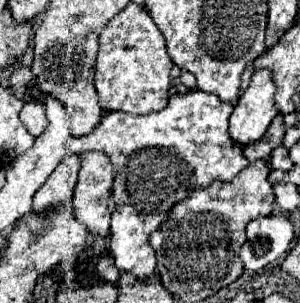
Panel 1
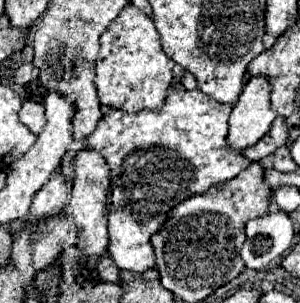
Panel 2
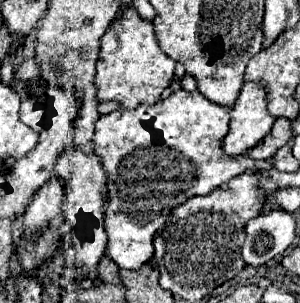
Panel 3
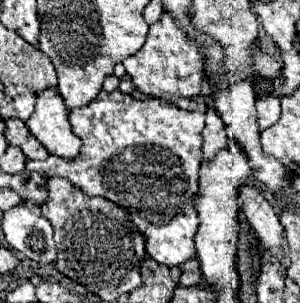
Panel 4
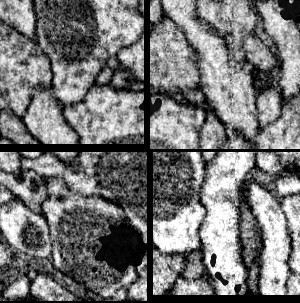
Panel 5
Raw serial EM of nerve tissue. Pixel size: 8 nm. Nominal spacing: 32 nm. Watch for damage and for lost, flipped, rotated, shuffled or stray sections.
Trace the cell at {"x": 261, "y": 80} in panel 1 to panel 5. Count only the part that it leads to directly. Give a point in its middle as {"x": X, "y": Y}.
{"x": 45, "y": 122}

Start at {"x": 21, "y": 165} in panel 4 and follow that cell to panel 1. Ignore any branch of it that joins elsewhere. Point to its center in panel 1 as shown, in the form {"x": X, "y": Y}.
{"x": 280, "y": 160}

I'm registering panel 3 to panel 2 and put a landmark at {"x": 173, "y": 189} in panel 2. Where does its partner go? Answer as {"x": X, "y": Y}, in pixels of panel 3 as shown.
{"x": 173, "y": 189}

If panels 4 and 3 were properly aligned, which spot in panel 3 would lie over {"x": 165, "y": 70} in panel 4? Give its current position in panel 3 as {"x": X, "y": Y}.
{"x": 134, "y": 70}

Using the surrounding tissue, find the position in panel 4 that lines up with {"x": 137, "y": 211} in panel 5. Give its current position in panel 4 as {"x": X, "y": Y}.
{"x": 141, "y": 214}

